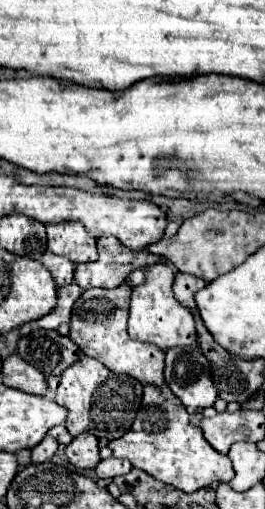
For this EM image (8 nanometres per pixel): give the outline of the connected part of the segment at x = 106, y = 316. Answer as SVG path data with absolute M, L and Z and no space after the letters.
M121 284L119 288L89 288L81 294L81 298L73 306L71 314L71 334L69 338L81 348L85 356L93 356L103 362L115 374L127 374L143 384L163 384L163 366L165 352L153 344L135 342L127 334L127 312L129 312L129 296L131 286Z

